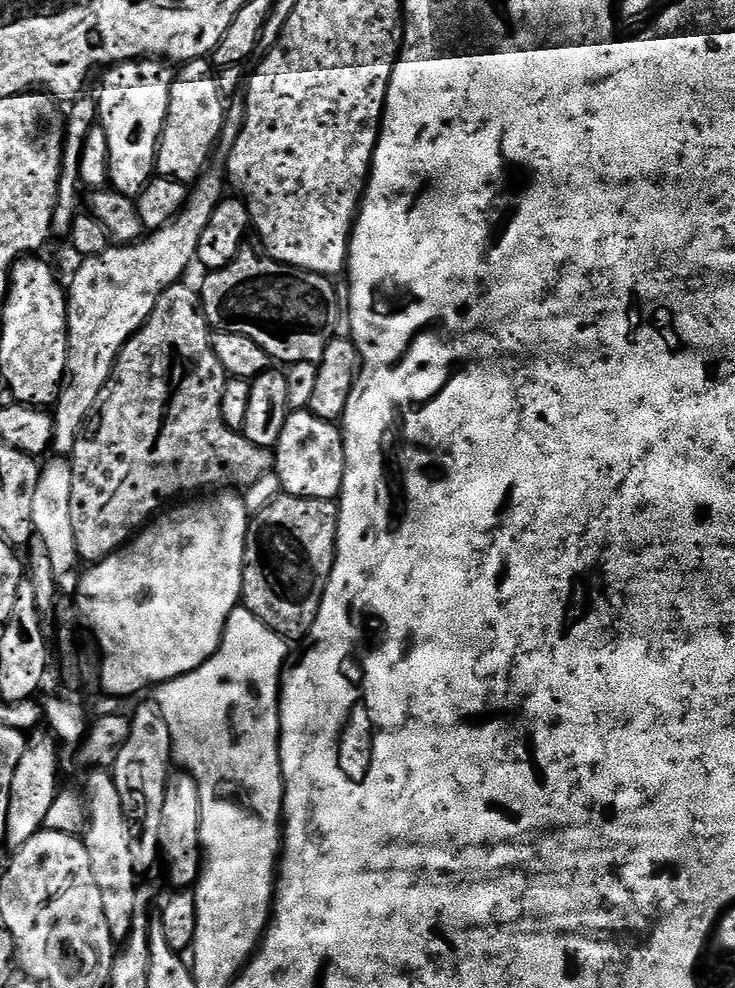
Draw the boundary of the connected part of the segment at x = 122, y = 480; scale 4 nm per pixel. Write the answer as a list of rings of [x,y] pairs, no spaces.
[[[181,282],[168,287],[156,299],[156,305],[147,322],[128,339],[126,346],[122,346],[116,363],[112,366],[110,378],[106,382],[106,386],[102,386],[102,394],[98,394],[98,402],[94,402],[94,410],[88,416],[84,429],[76,438],[76,445],[70,457],[73,475],[72,521],[74,522],[74,538],[78,542],[78,554],[81,561],[105,560],[110,553],[123,548],[125,544],[133,539],[134,534],[139,533],[153,519],[154,514],[159,513],[165,507],[164,500],[172,500],[175,496],[182,495],[183,492],[192,492],[188,494],[199,493],[196,492],[199,488],[208,488],[211,484],[235,486],[237,489],[245,490],[244,488],[250,487],[251,484],[258,483],[267,472],[269,475],[273,471],[273,449],[254,446],[254,442],[250,442],[244,437],[243,431],[226,426],[226,418],[222,410],[222,394],[226,390],[230,377],[224,371],[222,362],[218,362],[218,354],[214,354],[212,349],[213,329],[210,327],[204,313],[204,304],[200,301],[199,291],[195,287],[187,288],[186,284]]]

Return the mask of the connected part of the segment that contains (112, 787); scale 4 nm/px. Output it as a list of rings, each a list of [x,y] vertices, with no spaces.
[[[92,770],[88,776],[88,796],[86,795],[86,831],[82,839],[86,846],[86,854],[90,854],[90,870],[94,870],[94,883],[102,894],[102,910],[106,913],[106,922],[110,926],[113,940],[123,942],[130,934],[130,926],[134,922],[134,898],[138,887],[138,873],[134,870],[134,858],[130,854],[132,845],[132,826],[122,806],[122,797],[118,794],[118,786],[114,782],[111,771]]]

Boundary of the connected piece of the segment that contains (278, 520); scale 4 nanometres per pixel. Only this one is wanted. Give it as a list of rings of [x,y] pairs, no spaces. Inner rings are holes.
[[[283,494],[277,495],[277,500],[272,500],[260,513],[251,517],[248,526],[248,541],[246,542],[246,550],[244,551],[244,573],[242,574],[242,604],[243,607],[250,609],[255,616],[270,630],[274,630],[285,641],[300,640],[311,633],[314,626],[314,618],[320,609],[320,603],[324,597],[326,590],[326,582],[332,573],[332,567],[336,561],[336,535],[338,534],[338,518],[340,517],[340,509],[336,500],[319,500],[318,498],[294,498]]]

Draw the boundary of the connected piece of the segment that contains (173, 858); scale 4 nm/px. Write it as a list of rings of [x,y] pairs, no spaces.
[[[180,770],[168,777],[166,798],[162,802],[162,826],[158,829],[162,868],[168,871],[168,880],[176,890],[188,890],[200,879],[200,869],[204,863],[202,846],[202,802],[194,778]]]

